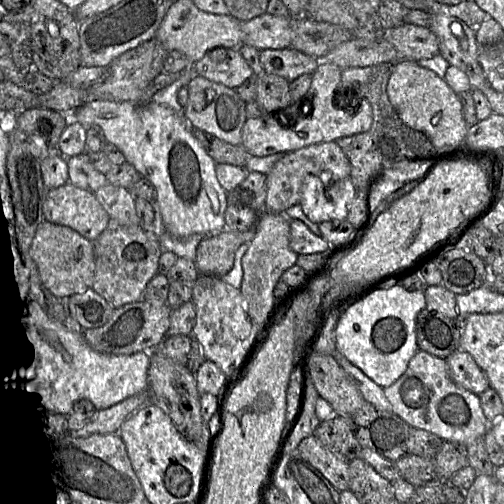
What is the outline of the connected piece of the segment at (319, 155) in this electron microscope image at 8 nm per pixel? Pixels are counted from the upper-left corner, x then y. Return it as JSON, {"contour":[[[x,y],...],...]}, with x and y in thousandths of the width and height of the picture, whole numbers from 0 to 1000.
{"contour":[[[665,280],[639,282],[567,304],[552,317],[528,347],[528,395],[524,419],[542,425],[563,425],[573,411],[593,405],[597,369],[613,347],[635,351],[645,369],[694,349],[696,327]]]}

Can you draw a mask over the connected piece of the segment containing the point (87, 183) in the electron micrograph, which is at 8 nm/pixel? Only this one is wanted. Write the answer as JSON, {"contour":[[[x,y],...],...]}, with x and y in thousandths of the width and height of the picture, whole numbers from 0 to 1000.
{"contour":[[[173,304],[133,313],[135,363],[165,377],[188,383],[212,361],[210,349],[183,327]]]}

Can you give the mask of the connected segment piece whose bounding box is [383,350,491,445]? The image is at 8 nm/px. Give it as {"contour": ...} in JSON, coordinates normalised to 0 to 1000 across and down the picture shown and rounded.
{"contour":[[[829,694],[802,742],[760,772],[778,804],[778,815],[815,849],[855,857],[883,877],[935,881],[944,871],[960,869],[974,849],[954,810],[952,788],[899,758],[885,712],[843,696]]]}

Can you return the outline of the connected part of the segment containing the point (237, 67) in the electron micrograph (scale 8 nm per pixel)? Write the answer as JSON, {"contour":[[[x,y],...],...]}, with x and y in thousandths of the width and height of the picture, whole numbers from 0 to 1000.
{"contour":[[[427,95],[383,127],[385,147],[452,175],[470,175],[504,149],[472,95]]]}

